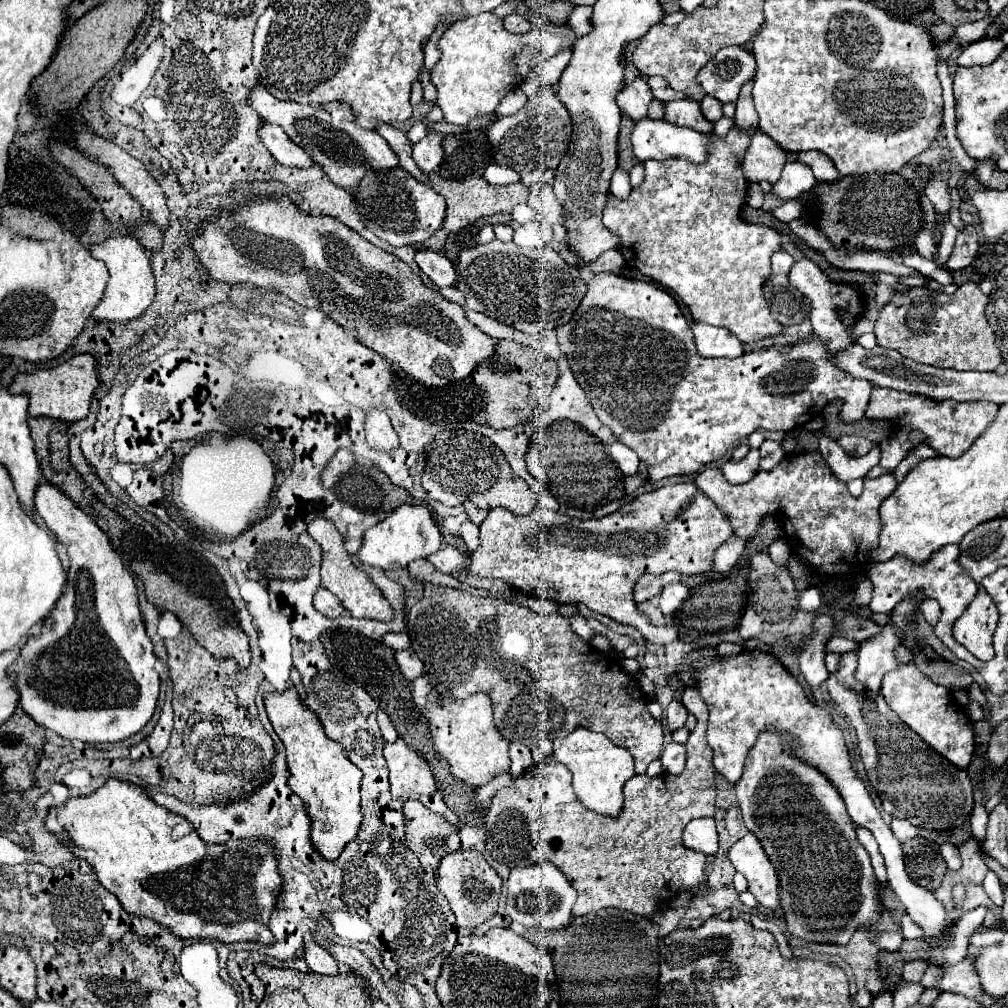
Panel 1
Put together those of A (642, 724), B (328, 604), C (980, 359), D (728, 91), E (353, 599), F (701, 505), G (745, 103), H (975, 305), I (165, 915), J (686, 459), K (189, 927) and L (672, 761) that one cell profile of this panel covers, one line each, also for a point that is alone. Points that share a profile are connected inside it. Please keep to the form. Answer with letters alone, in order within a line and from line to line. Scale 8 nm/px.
A
B
C H
D
E
F
G
I K
J
L

